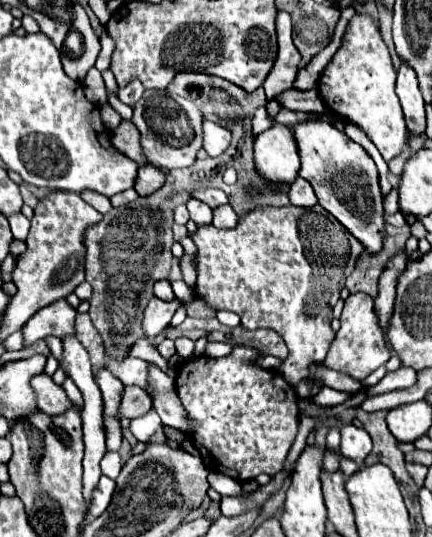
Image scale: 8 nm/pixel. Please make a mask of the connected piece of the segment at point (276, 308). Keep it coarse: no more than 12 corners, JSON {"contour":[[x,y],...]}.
{"contour":[[318,208],[204,226],[196,294],[310,382],[360,242]]}

